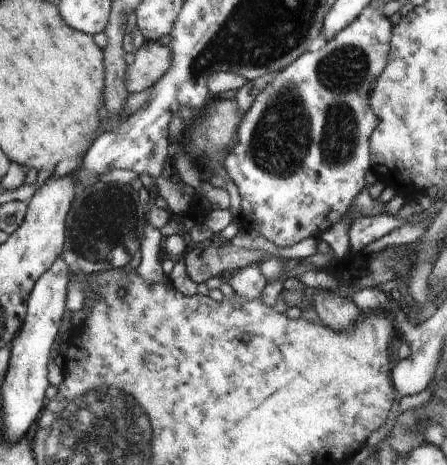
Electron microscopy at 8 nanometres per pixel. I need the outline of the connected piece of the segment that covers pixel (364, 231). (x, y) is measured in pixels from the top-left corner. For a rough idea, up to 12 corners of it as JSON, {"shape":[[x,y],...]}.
{"shape":[[379,214],[351,224],[350,251],[361,252],[372,241],[420,217],[400,219]]}

